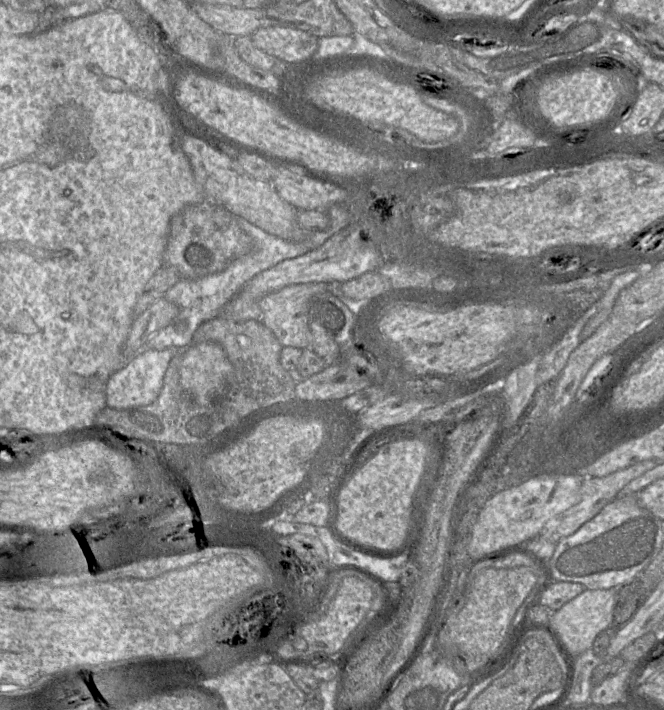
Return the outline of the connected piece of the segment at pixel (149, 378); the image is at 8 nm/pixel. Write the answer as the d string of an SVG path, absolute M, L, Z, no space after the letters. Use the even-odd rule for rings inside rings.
M147 350L127 360L110 375L105 384L106 406L114 409L131 409L153 403L162 388L163 378L171 359L180 356L184 350Z

